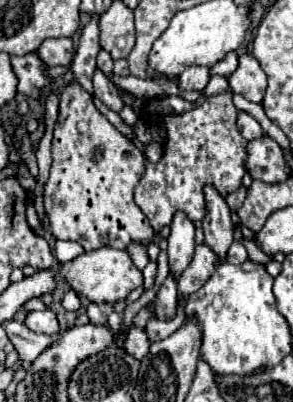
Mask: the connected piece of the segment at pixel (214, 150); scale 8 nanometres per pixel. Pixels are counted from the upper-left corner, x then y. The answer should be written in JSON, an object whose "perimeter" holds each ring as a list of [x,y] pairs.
{"perimeter":[[[219,93],[209,97],[197,109],[183,115],[149,115],[143,113],[147,123],[157,123],[165,129],[167,137],[163,141],[163,157],[157,163],[147,163],[139,185],[135,187],[135,203],[147,215],[155,233],[165,225],[171,225],[175,213],[183,209],[191,221],[201,221],[207,209],[203,189],[207,185],[219,189],[221,197],[237,191],[241,179],[247,173],[247,139],[237,127],[239,111],[233,105],[233,93]]]}

